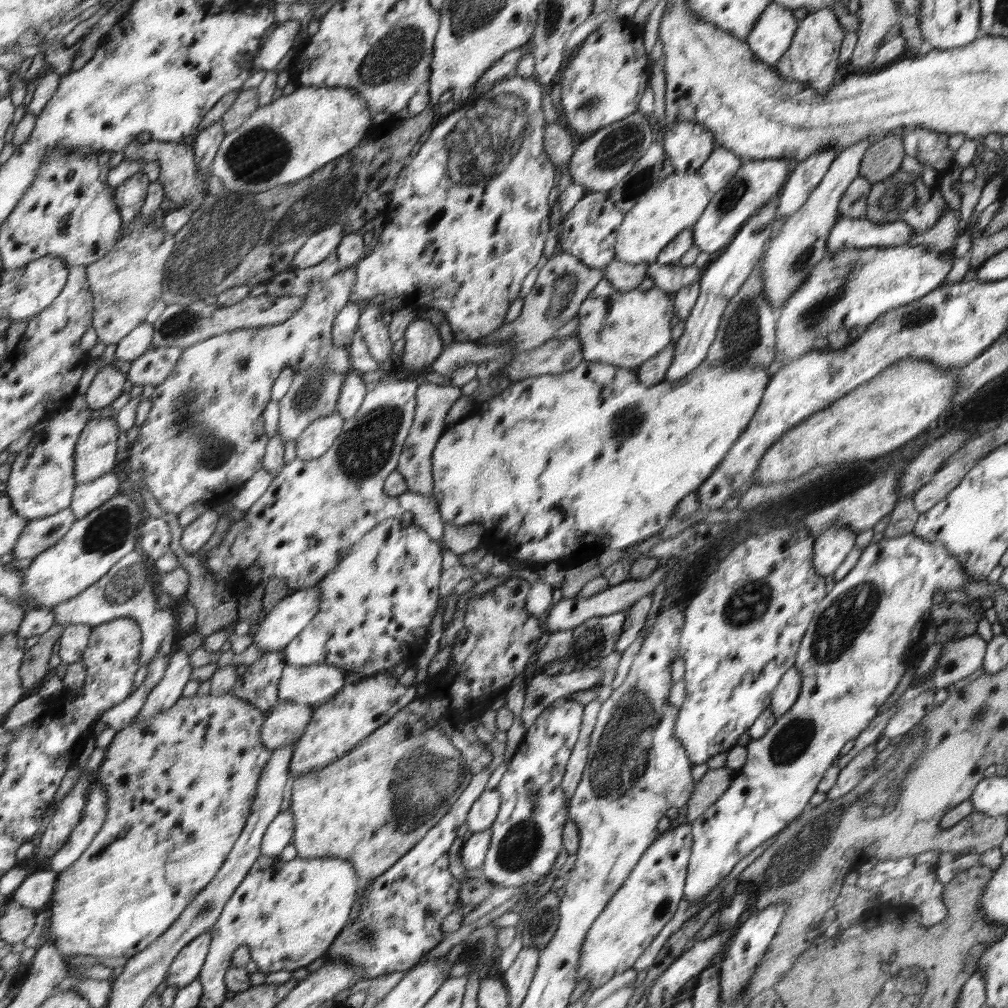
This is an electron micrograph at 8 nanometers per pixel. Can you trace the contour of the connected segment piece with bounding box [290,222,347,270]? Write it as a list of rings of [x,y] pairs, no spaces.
[[[340,222],[340,224],[332,225],[331,228],[326,228],[323,232],[318,232],[312,236],[307,244],[304,244],[304,247],[296,252],[290,268],[295,270],[314,266],[334,253],[342,238],[346,236],[344,233],[346,225],[344,222]]]

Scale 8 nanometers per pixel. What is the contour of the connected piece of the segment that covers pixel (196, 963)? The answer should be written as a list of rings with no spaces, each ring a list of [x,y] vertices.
[[[207,932],[192,941],[172,964],[166,985],[177,986],[179,990],[198,980],[207,963],[214,938],[211,932]]]

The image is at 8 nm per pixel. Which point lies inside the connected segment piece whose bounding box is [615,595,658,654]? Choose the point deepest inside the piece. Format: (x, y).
(637, 614)

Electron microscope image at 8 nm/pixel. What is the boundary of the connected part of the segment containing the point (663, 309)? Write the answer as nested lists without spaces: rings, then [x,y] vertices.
[[[602,280],[586,301],[582,302],[582,307],[577,312],[578,328],[574,336],[582,343],[583,360],[598,361],[631,370],[639,368],[648,359],[654,359],[656,355],[666,350],[670,344],[670,330],[672,330],[670,320],[674,316],[674,311],[672,300],[662,288],[653,287],[650,290],[641,291],[637,287],[629,292],[620,292],[611,284],[611,281]]]

